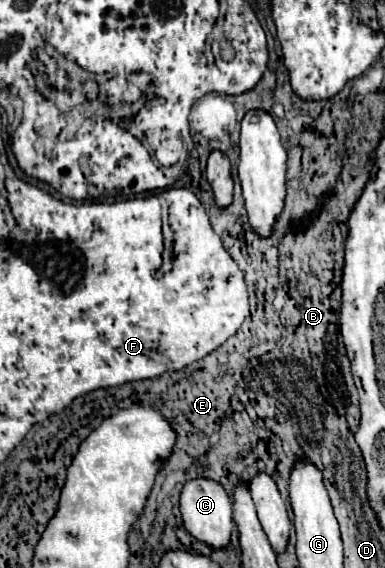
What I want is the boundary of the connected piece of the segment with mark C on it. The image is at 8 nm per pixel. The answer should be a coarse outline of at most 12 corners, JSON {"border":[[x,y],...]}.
{"border":[[186,482],[184,528],[224,550],[236,528],[232,502],[218,482]]}

